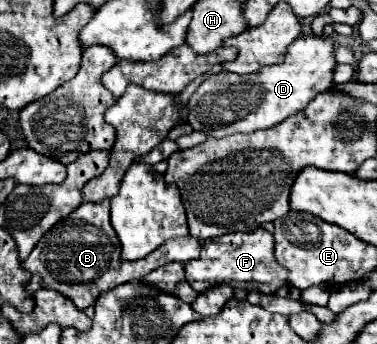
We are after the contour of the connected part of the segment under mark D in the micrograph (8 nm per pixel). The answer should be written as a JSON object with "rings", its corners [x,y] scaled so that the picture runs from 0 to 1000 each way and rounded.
{"rings":[[[801,105],[780,116],[748,186],[695,192],[668,215],[631,221],[621,209],[578,209],[552,221],[493,302],[499,355],[515,384],[541,384],[562,401],[594,401],[626,384],[679,384],[743,360],[775,331],[790,331],[838,273],[865,267],[881,238],[891,174],[881,110]]]}

